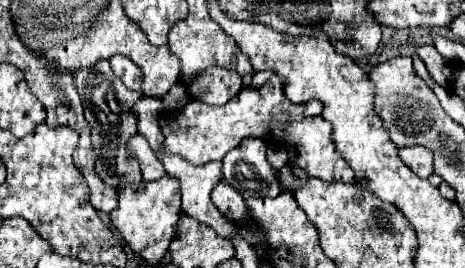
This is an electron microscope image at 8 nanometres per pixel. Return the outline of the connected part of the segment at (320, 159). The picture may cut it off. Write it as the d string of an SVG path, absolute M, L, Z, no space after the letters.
M317 115L317 117L307 117L305 121L299 121L299 123L291 123L291 127L287 127L287 137L295 139L295 143L287 143L289 161L301 167L303 171L307 171L307 175L323 181L343 181L343 183L353 181L351 167L333 151L331 123L327 123L323 117Z

